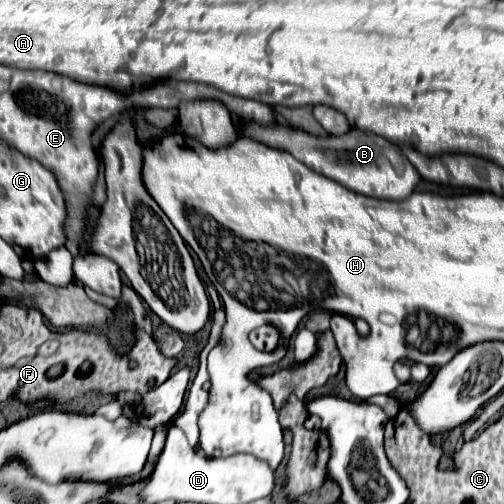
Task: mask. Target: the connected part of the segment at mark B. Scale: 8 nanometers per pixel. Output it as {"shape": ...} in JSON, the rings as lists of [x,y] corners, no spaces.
{"shape":[[[241,120],[241,134],[243,138],[253,138],[261,144],[269,144],[269,148],[277,148],[283,152],[289,152],[293,158],[303,162],[307,168],[313,172],[319,172],[341,186],[365,194],[371,198],[381,198],[381,200],[405,200],[409,194],[413,194],[415,186],[419,184],[421,176],[409,164],[409,160],[403,156],[403,152],[391,144],[389,140],[351,128],[347,134],[341,136],[317,136],[309,134],[301,128],[293,126],[283,126],[283,124],[269,124],[269,128],[261,128],[261,124],[249,124],[249,120]]]}

